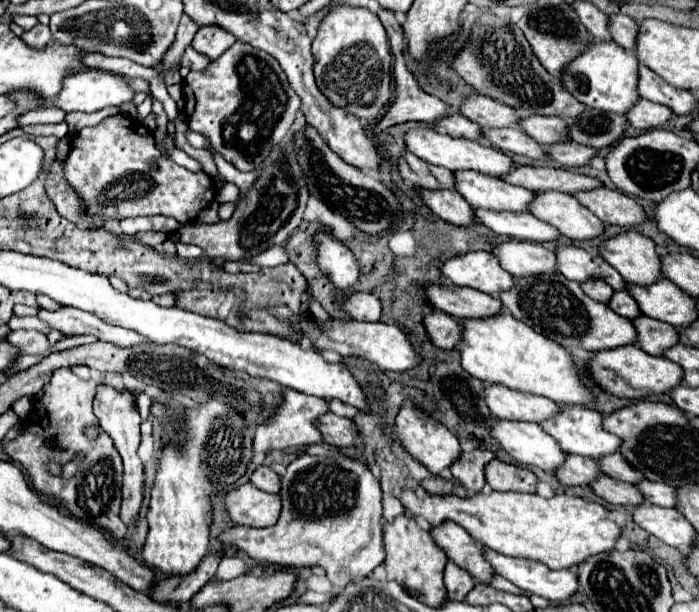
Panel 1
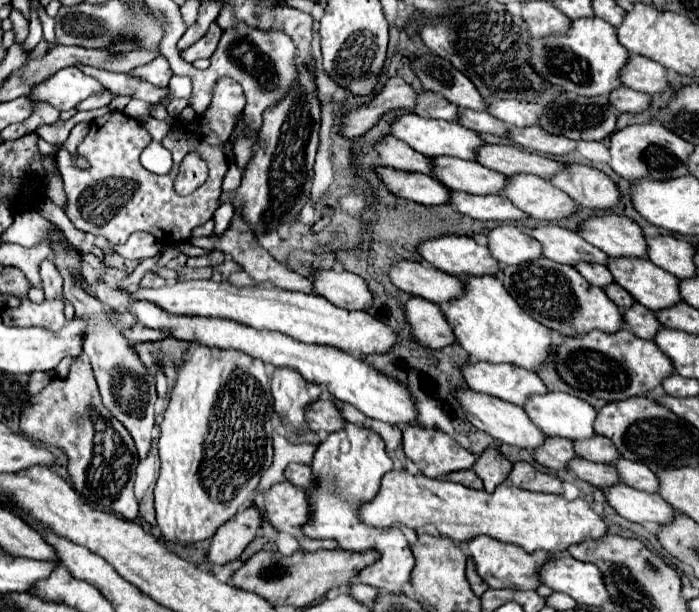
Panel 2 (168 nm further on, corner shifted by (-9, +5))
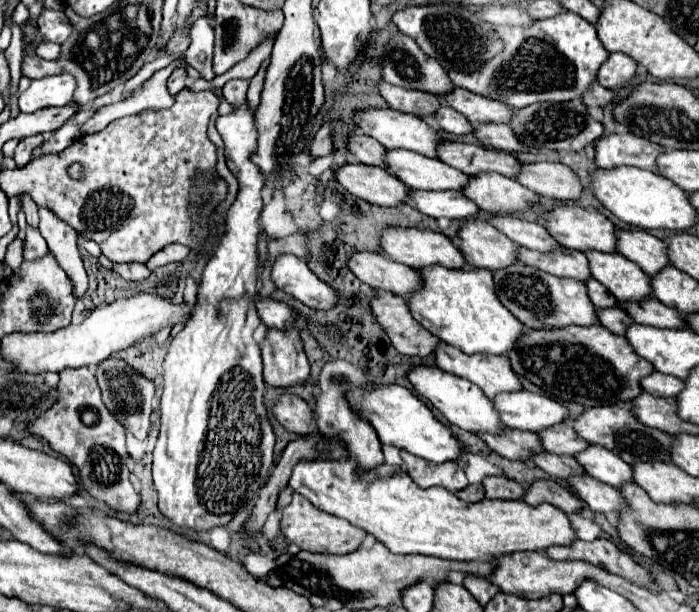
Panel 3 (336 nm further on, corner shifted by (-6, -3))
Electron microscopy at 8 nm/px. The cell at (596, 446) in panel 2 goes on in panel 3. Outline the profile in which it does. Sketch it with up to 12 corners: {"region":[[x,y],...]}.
{"region":[[570,424],[540,432],[544,450],[576,456],[588,442]]}

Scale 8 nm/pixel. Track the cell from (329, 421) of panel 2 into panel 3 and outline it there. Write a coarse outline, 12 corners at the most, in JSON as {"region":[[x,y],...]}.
{"region":[[294,394],[274,406],[278,422],[298,436],[310,434],[314,412]]}

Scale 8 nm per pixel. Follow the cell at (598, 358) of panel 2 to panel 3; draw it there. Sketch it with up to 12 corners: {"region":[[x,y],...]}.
{"region":[[604,326],[534,330],[512,370],[560,402],[628,404],[652,364]]}

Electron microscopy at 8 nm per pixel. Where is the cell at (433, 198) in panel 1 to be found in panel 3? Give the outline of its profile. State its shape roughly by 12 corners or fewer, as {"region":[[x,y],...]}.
{"region":[[344,164],[336,180],[376,206],[404,204],[408,186],[384,168]]}

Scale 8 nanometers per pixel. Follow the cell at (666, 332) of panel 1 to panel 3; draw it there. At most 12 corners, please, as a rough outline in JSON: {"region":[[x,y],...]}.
{"region":[[620,306],[598,310],[598,320],[610,332],[626,334],[632,326]]}

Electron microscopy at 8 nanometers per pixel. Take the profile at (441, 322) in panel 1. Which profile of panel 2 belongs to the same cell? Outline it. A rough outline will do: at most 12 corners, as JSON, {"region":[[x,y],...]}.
{"region":[[411,296],[403,312],[419,346],[455,342],[437,304]]}

